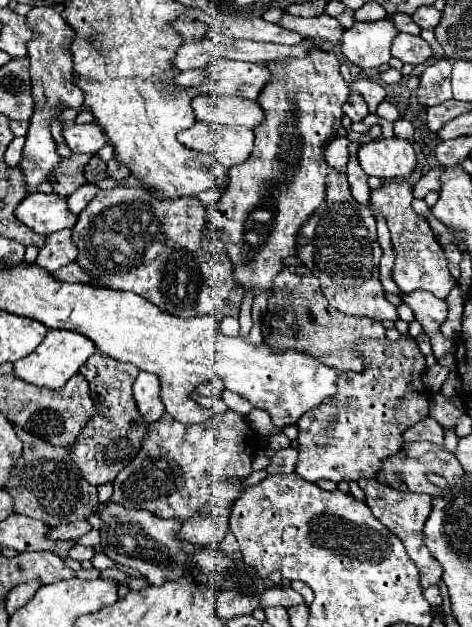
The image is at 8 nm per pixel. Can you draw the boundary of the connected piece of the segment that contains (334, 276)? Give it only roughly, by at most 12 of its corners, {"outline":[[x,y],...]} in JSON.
{"outline":[[329,168],[297,258],[339,312],[397,320],[369,206]]}

